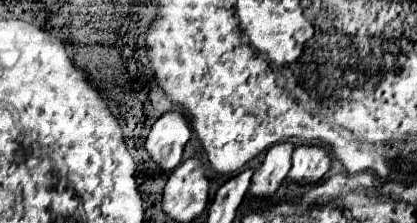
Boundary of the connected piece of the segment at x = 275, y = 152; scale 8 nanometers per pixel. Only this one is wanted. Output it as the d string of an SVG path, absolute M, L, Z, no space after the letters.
M282 142L266 152L266 158L262 166L254 172L252 184L250 184L250 196L252 198L272 198L286 178L290 170L290 158L292 158L294 146L290 142Z

